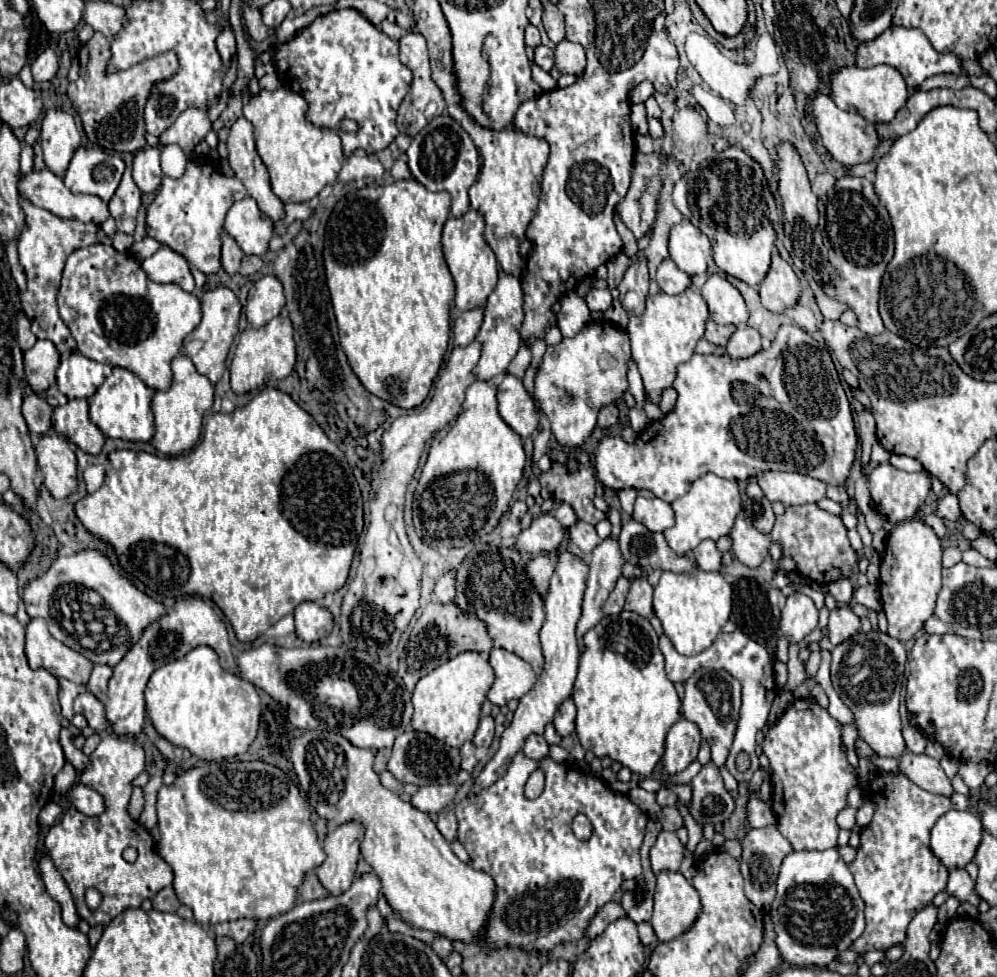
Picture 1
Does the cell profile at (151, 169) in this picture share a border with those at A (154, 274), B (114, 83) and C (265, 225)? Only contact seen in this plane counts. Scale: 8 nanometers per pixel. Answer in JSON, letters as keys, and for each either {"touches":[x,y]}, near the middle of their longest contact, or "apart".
{"A":"apart","B":{"touches":[140,149]},"C":"apart"}

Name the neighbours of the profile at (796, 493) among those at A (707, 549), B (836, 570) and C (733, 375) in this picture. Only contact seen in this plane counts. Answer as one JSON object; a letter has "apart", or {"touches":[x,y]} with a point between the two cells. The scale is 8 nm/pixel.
{"A":"apart","B":{"touches":[801,504]},"C":{"touches":[794,471]}}

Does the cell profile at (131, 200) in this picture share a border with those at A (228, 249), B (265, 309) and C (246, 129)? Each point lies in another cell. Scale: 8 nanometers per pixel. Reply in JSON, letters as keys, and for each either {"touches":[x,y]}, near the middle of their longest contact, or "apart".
{"A":"apart","B":"apart","C":"apart"}

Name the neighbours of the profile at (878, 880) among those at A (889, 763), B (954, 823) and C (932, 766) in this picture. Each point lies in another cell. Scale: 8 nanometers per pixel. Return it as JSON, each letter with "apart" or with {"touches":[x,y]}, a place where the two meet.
{"A":{"touches":[888,771]},"B":{"touches":[929,842]},"C":{"touches":[921,786]}}

